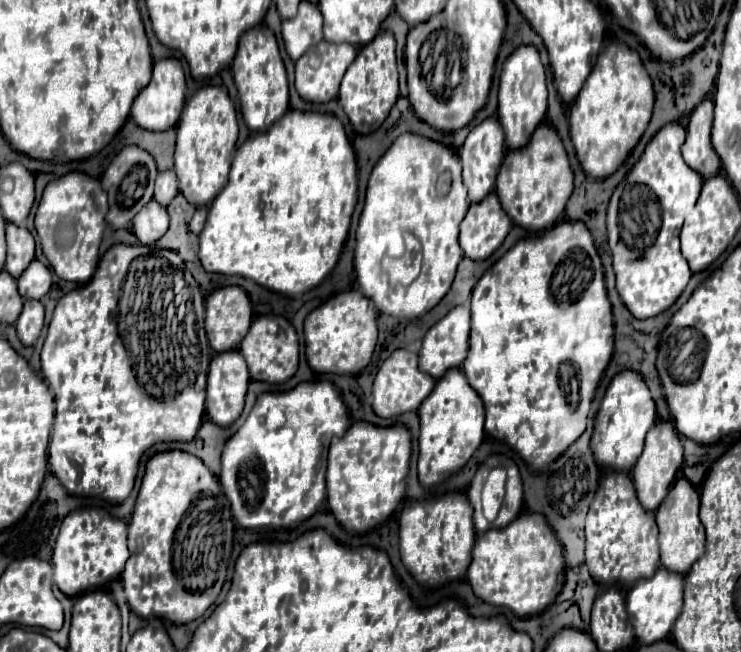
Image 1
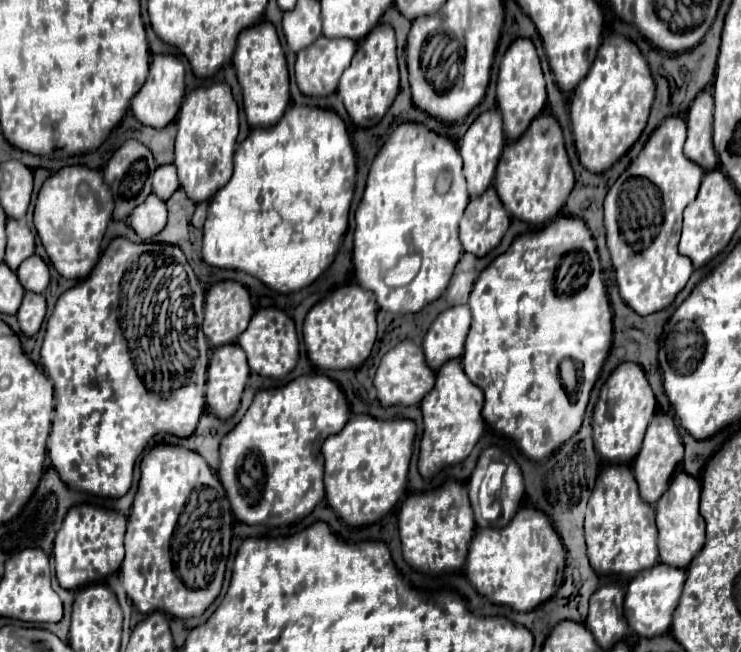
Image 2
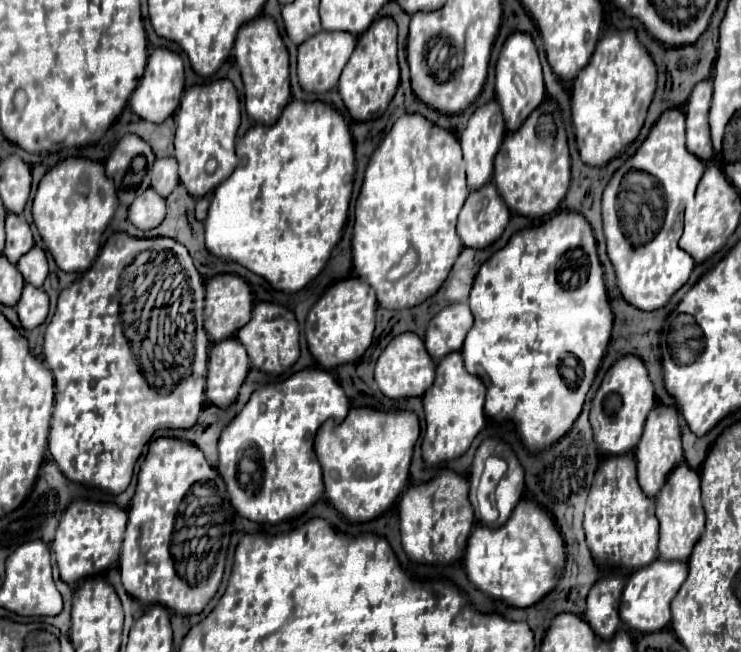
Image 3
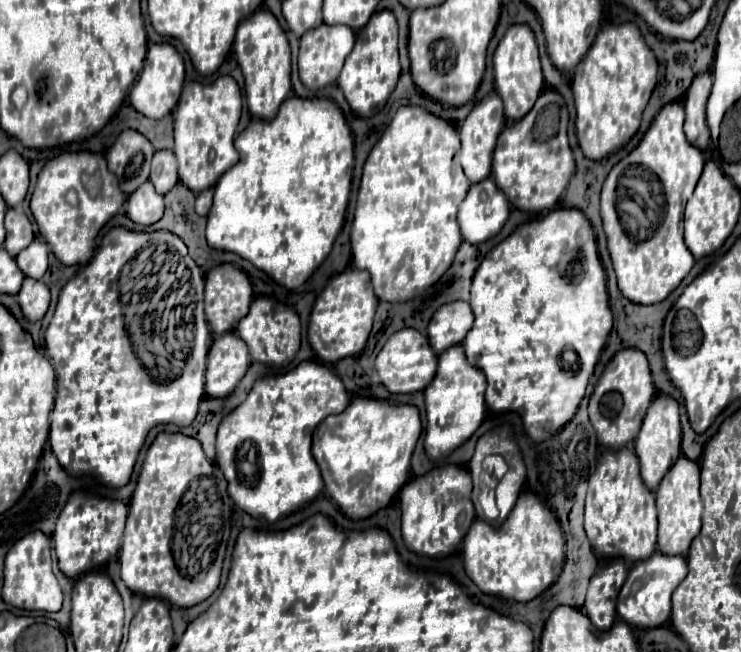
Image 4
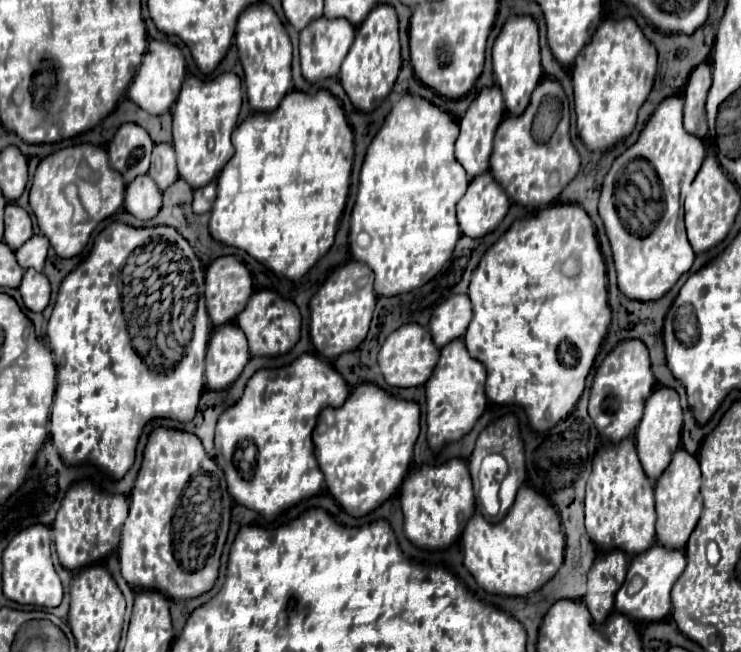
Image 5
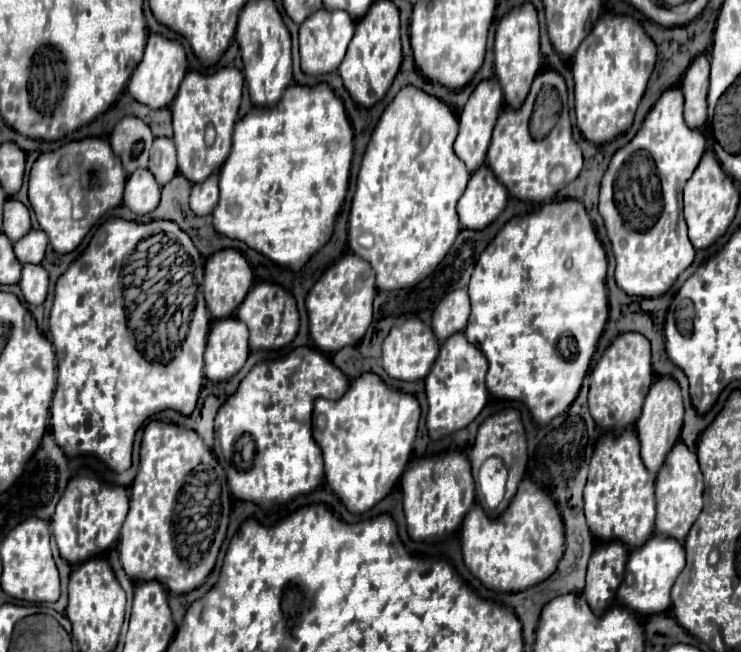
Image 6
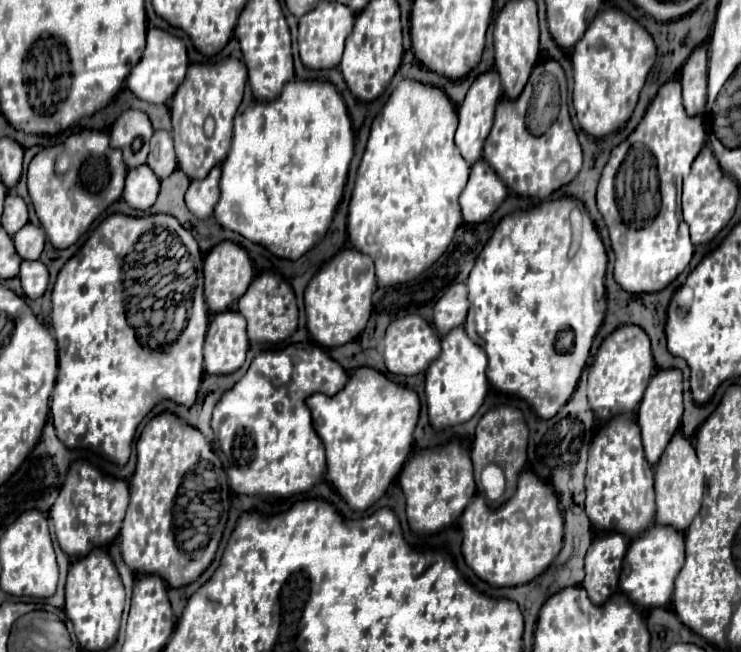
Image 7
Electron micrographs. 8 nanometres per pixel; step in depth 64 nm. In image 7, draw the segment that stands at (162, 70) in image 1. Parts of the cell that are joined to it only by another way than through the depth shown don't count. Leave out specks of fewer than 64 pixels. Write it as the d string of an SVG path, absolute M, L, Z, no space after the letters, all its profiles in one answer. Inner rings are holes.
M150 28L144 56L140 58L136 68L132 68L132 72L126 80L126 86L140 100L146 100L146 102L152 102L152 104L164 104L180 86L180 82L184 78L180 74L186 74L186 68L188 68L188 56L186 56L184 42L178 36L172 36L170 32L166 32L162 28Z

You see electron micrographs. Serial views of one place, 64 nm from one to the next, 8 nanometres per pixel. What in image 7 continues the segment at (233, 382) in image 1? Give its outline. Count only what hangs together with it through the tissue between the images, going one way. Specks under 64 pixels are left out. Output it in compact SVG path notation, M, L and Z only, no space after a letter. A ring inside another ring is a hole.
M236 310L216 312L210 318L204 342L204 370L208 374L230 374L246 360L246 320Z

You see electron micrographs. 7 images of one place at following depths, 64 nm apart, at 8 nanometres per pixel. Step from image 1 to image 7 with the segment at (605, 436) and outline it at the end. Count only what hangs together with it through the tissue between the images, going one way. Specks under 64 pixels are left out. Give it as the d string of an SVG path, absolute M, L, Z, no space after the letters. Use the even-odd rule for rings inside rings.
M626 324L618 326L612 334L608 334L600 344L596 358L588 370L588 400L596 418L606 422L616 414L634 412L644 396L644 390L654 370L656 366L650 350L650 338L644 328Z

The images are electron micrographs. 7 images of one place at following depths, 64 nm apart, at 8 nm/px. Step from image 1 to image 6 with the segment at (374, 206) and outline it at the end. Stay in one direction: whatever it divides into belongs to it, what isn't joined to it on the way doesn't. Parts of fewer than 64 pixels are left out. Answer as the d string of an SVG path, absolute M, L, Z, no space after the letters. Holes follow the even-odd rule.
M408 84L408 86L402 86L400 92L394 96L394 100L386 106L386 110L382 112L372 136L370 136L370 142L368 142L368 148L364 152L364 158L362 158L362 166L360 166L360 172L358 172L358 182L356 182L356 194L354 194L354 200L352 200L352 208L350 208L350 218L348 218L348 244L350 244L350 250L354 254L358 254L360 258L368 260L376 272L376 287L380 291L393 291L398 288L408 288L408 286L416 286L420 280L424 280L428 274L434 272L434 268L442 262L442 258L446 256L446 252L450 250L450 246L454 244L458 232L461 230L460 218L458 218L458 212L456 212L456 202L458 198L462 196L466 184L468 184L468 168L464 168L464 162L456 156L454 152L454 138L456 138L459 130L458 118L450 106L442 100L438 100L436 96L430 96L426 94L424 90ZM362 234L370 234L370 238L374 238L372 246L362 246L360 244L360 236Z

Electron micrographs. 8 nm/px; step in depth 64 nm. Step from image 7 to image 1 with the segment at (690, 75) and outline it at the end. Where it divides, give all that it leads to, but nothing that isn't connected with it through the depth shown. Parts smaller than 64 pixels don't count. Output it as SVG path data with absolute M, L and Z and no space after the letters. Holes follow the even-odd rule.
M704 98L694 110L688 120L686 128L686 142L682 146L682 156L690 168L702 174L702 178L716 176L720 172L720 158L716 156L710 140L712 132L712 114L714 102Z

